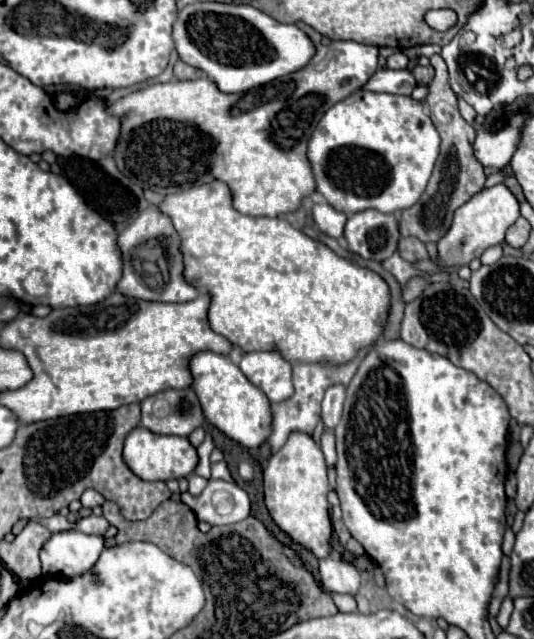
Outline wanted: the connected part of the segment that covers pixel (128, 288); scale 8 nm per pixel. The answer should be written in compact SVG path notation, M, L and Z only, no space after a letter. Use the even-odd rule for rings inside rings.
M147 207L131 225L127 225L119 237L117 247L123 259L123 275L117 283L117 291L145 301L165 301L165 303L185 303L197 297L197 289L189 285L183 277L183 263L179 253L179 237L171 221L159 213L157 207Z

